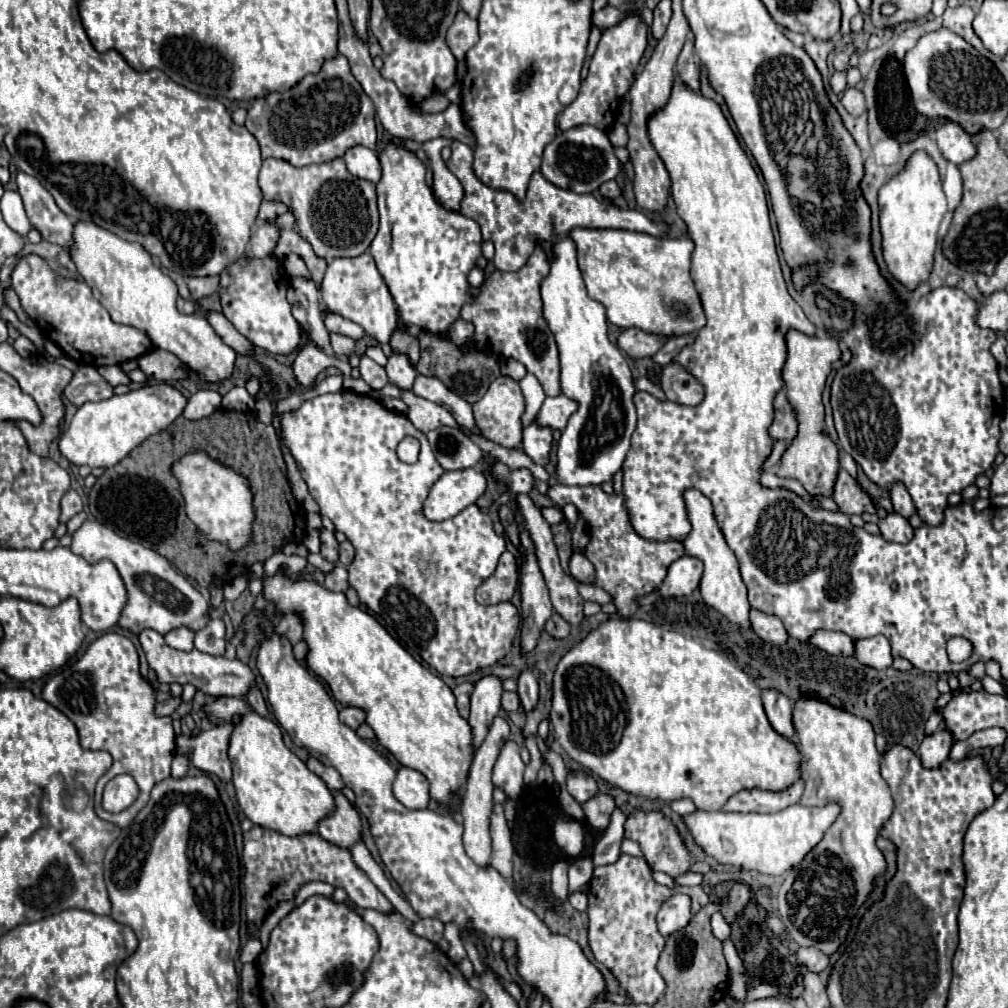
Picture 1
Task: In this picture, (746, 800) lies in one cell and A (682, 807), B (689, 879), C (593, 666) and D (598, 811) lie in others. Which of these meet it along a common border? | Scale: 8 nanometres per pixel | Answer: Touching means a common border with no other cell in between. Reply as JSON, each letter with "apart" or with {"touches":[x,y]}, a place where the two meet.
{"A":"apart","B":"apart","C":{"touches":[760,788]},"D":"apart"}

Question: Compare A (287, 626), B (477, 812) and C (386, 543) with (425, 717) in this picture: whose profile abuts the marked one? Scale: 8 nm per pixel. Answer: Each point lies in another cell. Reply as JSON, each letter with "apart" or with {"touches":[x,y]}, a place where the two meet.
{"A":{"touches":[301,621]},"B":{"touches":[466,781]},"C":{"touches":[402,645]}}

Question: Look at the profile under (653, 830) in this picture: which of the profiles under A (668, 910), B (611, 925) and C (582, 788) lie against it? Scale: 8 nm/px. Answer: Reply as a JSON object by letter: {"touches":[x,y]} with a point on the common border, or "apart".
{"A":"apart","B":{"touches":[648,864]},"C":"apart"}

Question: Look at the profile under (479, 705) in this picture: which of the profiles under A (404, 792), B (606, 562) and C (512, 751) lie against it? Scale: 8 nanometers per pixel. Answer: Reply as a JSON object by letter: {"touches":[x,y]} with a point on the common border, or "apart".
{"A":"apart","B":"apart","C":"apart"}

